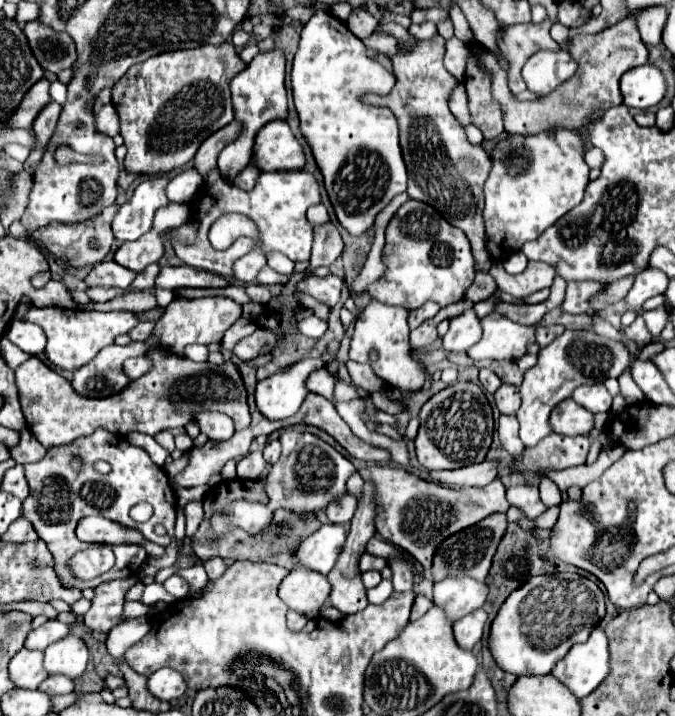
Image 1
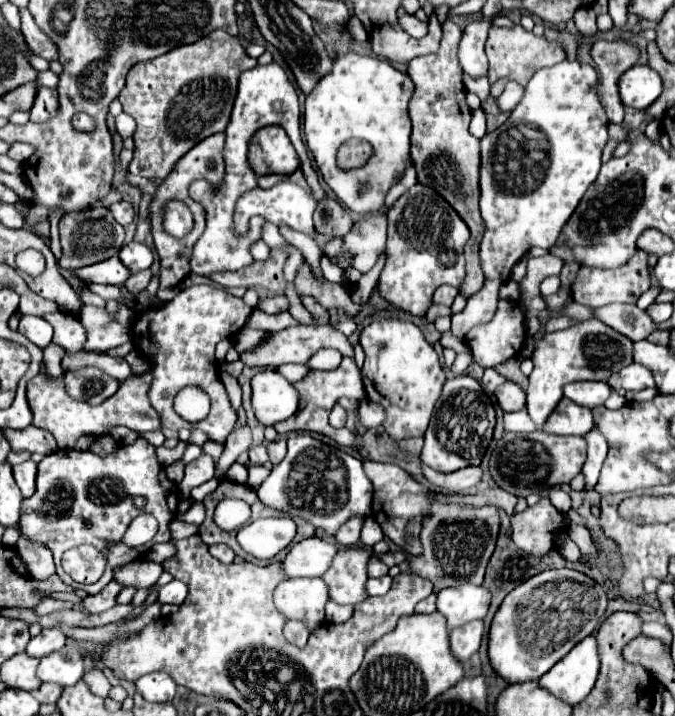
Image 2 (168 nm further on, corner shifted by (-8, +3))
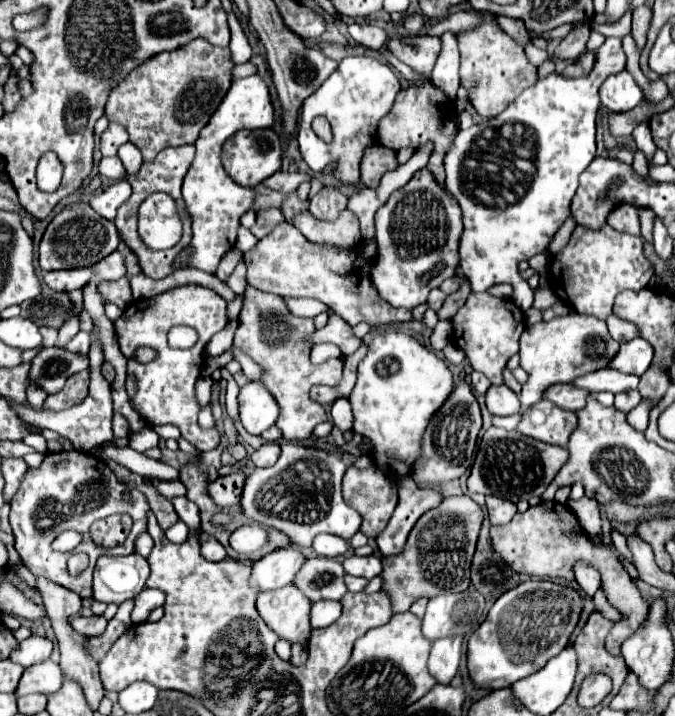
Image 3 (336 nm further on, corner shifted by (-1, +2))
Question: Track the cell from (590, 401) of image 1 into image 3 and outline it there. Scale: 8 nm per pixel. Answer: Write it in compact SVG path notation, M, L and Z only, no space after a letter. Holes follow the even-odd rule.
M554 384L554 386L546 388L542 394L542 398L554 402L558 408L572 410L572 412L576 412L578 408L584 408L586 396L588 396L586 390L580 390L572 384Z

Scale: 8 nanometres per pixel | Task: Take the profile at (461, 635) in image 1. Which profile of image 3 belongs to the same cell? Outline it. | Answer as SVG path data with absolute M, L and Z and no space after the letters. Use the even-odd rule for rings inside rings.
M450 636L436 640L428 658L428 672L438 684L450 684L458 672L462 650L462 636Z

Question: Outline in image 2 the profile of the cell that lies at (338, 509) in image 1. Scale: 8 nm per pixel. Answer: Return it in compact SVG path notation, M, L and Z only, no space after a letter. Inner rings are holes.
M361 515L349 517L349 521L345 521L345 523L339 527L339 531L335 533L337 543L341 543L341 545L345 545L345 547L357 545L357 543L359 543L359 533L361 533L361 527L363 527L363 521L365 521L365 517L361 517Z

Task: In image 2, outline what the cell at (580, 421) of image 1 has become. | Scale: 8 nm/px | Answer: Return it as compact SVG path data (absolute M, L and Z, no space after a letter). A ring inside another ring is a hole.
M563 397L561 403L555 407L553 415L549 415L543 431L553 435L585 435L595 427L593 413L587 407L573 403L571 399Z

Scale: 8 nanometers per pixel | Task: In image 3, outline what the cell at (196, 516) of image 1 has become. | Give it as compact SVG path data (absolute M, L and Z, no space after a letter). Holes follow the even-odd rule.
M176 522L172 528L166 530L166 538L174 544L182 544L188 538L188 526L184 522Z

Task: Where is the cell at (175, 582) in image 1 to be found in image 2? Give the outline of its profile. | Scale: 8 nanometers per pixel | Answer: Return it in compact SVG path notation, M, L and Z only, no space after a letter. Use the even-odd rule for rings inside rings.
M173 579L171 583L167 583L167 585L161 587L157 601L161 601L161 603L175 603L175 605L181 605L181 603L185 601L185 597L187 597L187 587L185 587L185 583Z

